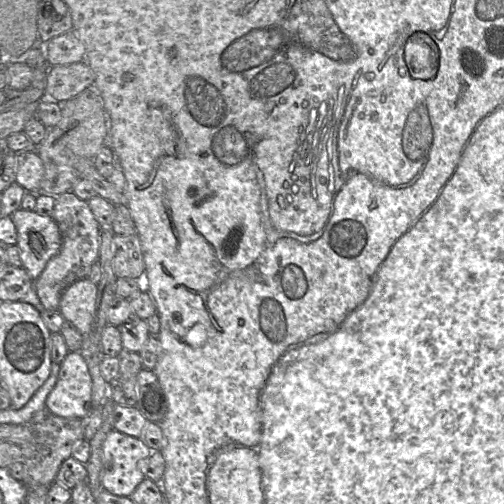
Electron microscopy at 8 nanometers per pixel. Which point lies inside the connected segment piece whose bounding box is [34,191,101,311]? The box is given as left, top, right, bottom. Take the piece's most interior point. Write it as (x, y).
(80, 232)

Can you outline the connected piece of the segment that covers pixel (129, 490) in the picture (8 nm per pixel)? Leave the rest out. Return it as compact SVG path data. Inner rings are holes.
M115 429L111 430L103 443L101 487L113 495L130 497L137 486L146 478L146 463L152 453L152 450L148 448L142 439Z

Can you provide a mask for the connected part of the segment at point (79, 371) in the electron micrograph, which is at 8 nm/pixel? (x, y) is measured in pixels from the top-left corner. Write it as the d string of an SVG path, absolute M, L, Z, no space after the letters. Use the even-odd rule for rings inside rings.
M71 352L60 363L58 378L46 399L46 408L64 418L82 419L92 409L92 378L80 352Z

